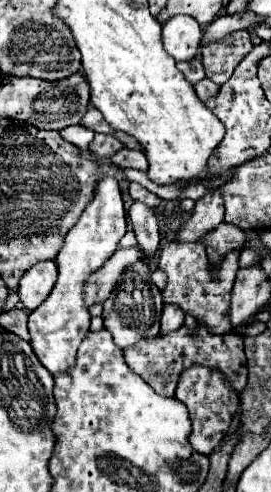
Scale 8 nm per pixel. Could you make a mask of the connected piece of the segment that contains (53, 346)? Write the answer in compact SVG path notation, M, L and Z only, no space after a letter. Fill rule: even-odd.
M103 174L95 198L79 218L79 222L71 228L71 232L65 236L65 244L57 254L57 268L59 278L47 300L29 314L29 334L31 334L31 346L39 358L39 362L51 372L67 372L75 362L75 352L83 338L89 332L89 312L83 304L83 284L87 278L103 266L107 258L117 250L119 240L127 232L127 220L125 220L125 208L121 200L121 190L115 178Z

